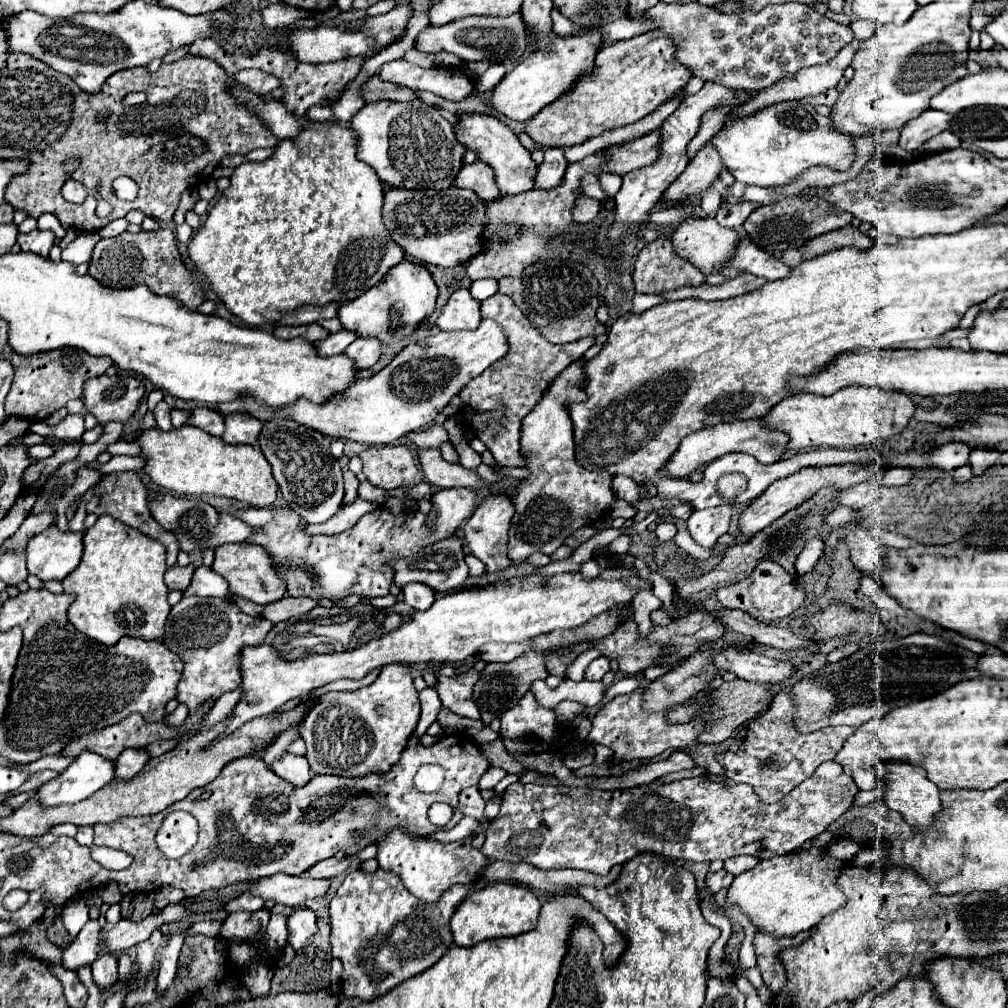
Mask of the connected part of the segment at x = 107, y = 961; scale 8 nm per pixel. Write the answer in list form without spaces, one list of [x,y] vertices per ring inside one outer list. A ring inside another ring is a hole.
[[[102,950],[102,954],[98,954],[98,958],[92,962],[94,982],[100,988],[110,988],[118,980],[116,962],[116,954],[110,954],[110,950]]]

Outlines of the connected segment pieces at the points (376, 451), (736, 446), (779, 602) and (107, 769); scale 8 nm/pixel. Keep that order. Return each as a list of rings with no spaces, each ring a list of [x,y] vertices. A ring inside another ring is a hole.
[[[380,446],[368,448],[360,454],[364,474],[370,484],[380,488],[398,488],[402,484],[420,484],[422,472],[418,458],[410,446]]]
[[[760,418],[708,426],[704,430],[698,430],[698,432],[686,436],[680,442],[678,450],[670,456],[670,460],[662,468],[662,472],[658,472],[658,474],[682,480],[682,478],[688,478],[692,472],[702,470],[702,466],[708,466],[716,458],[720,458],[724,454],[730,454],[730,452],[746,452],[746,454],[752,454],[762,464],[774,464],[774,462],[778,462],[782,458],[786,444],[788,444],[788,436],[784,432],[776,432],[776,430],[764,428]]]
[[[764,560],[754,568],[754,572],[748,578],[718,590],[716,596],[718,596],[718,602],[722,608],[742,610],[742,612],[748,612],[756,620],[772,622],[776,618],[784,618],[784,616],[790,616],[792,612],[796,612],[802,606],[806,594],[798,586],[798,580],[792,578],[790,574],[786,574],[782,566],[778,566],[772,560]]]
[[[94,752],[80,754],[62,774],[36,788],[36,800],[42,808],[74,804],[96,790],[106,786],[114,778],[114,762],[104,760]]]

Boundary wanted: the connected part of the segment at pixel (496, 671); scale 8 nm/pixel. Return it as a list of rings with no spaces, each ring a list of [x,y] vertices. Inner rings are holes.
[[[526,652],[508,664],[500,664],[500,662],[486,664],[486,668],[480,672],[482,678],[474,684],[474,702],[482,714],[480,720],[484,724],[490,724],[494,718],[500,718],[506,710],[516,706],[518,700],[530,690],[534,680],[544,680],[548,676],[544,658],[546,652]]]

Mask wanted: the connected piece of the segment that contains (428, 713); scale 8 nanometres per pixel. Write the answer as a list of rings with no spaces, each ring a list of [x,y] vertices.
[[[426,688],[420,692],[420,706],[422,706],[422,714],[420,714],[420,720],[418,720],[418,726],[414,730],[414,738],[420,738],[422,734],[426,734],[426,730],[430,728],[430,724],[436,720],[442,704],[440,704],[440,698],[436,694],[436,690],[432,688]]]

